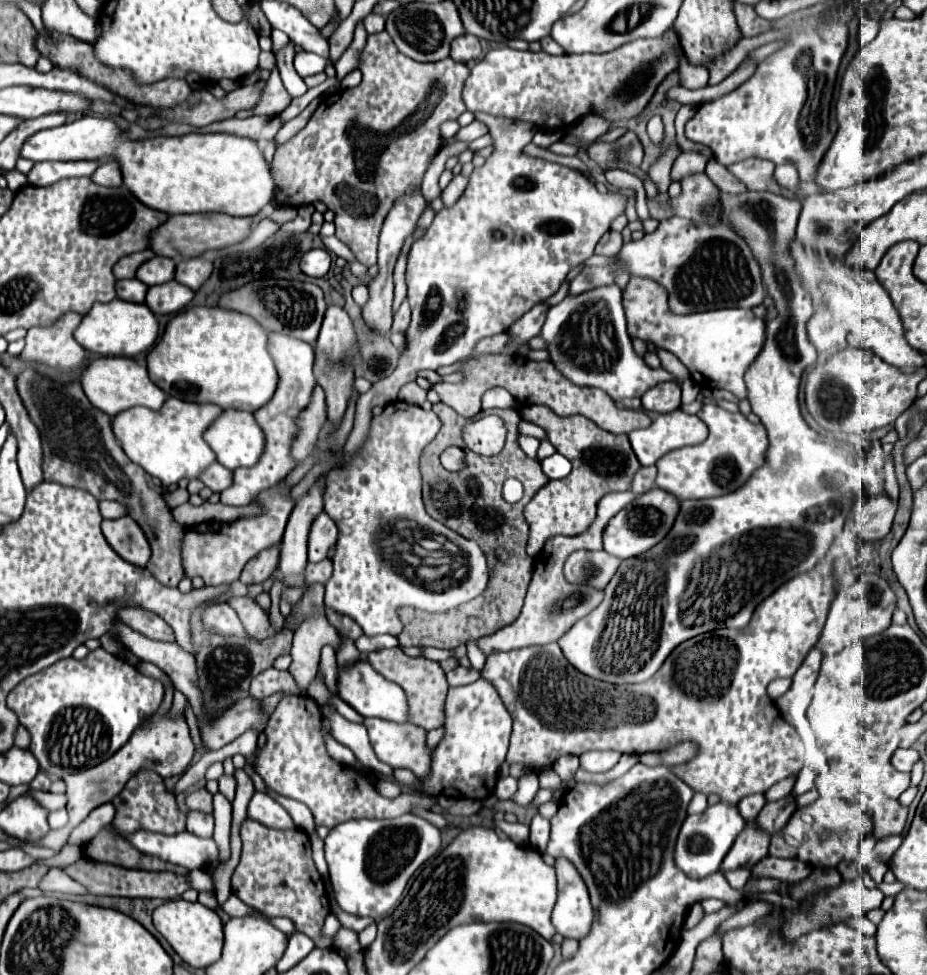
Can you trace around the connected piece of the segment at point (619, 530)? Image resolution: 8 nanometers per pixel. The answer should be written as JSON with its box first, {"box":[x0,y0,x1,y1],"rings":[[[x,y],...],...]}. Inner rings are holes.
{"box":[603,488,679,558],"rings":[[[651,488],[649,492],[637,496],[631,504],[627,504],[621,512],[617,512],[603,530],[603,550],[617,558],[633,558],[641,552],[653,548],[665,534],[671,530],[675,516],[679,512],[679,500],[665,490]]]}

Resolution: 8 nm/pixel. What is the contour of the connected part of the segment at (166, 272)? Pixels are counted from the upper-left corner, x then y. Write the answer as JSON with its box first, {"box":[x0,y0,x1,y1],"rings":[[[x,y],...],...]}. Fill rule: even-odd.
{"box":[135,256,175,286],"rings":[[[155,256],[139,266],[135,278],[147,286],[155,286],[173,280],[173,274],[175,274],[175,262],[171,258]]]}

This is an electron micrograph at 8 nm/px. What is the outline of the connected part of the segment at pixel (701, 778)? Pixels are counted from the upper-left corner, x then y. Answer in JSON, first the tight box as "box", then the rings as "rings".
{"box":[481,544,839,804],"rings":[[[833,544],[825,558],[787,584],[781,584],[753,612],[751,622],[743,630],[721,628],[699,634],[675,648],[659,672],[641,684],[609,684],[585,674],[579,674],[561,654],[555,642],[541,646],[525,646],[509,652],[491,652],[481,670],[481,676],[495,676],[495,690],[513,718],[511,746],[507,762],[523,764],[531,770],[553,766],[565,754],[581,756],[589,750],[615,750],[621,754],[661,752],[677,742],[691,740],[699,744],[699,754],[677,768],[671,768],[679,778],[697,792],[719,794],[723,802],[737,804],[741,798],[757,792],[767,792],[775,782],[799,774],[805,762],[805,750],[799,734],[783,720],[775,702],[767,696],[767,684],[775,678],[791,678],[807,652],[817,644],[829,606],[835,598],[833,590],[833,560],[839,548]]]}

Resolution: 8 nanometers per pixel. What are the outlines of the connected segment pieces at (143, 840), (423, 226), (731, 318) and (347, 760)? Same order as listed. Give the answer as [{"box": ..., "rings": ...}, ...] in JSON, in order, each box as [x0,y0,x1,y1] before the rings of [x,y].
[{"box":[125,830,219,870],"rings":[[[139,830],[135,834],[127,834],[125,838],[131,840],[131,844],[139,848],[139,852],[157,856],[171,864],[185,866],[187,870],[203,866],[211,858],[219,858],[215,840],[197,838],[191,832],[179,832],[167,836],[167,834]]]},{"box":[415,202,435,232],"rings":[[[427,202],[427,208],[425,208],[425,212],[421,214],[421,218],[419,218],[417,226],[415,226],[415,232],[427,230],[427,228],[431,226],[431,222],[433,222],[433,216],[435,216],[435,212],[433,212],[433,208],[431,208],[431,202]]]},{"box":[623,276,765,400],"rings":[[[641,276],[629,278],[629,284],[623,290],[623,308],[627,318],[627,332],[631,338],[651,342],[655,348],[663,348],[675,354],[687,366],[697,386],[721,386],[735,394],[739,400],[745,398],[747,392],[743,374],[757,358],[757,352],[761,352],[765,342],[765,322],[755,318],[751,310],[723,308],[679,316],[669,310],[668,294],[661,284]]]},{"box":[325,730,356,765],"rings":[[[326,730],[325,744],[329,755],[343,765],[352,764],[356,758],[349,748],[339,747],[337,741],[331,737],[330,730]]]}]

